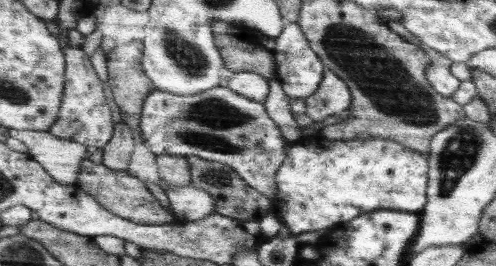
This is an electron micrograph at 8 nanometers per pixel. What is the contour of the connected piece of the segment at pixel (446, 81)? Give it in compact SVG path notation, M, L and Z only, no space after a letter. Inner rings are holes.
M421 44L420 48L426 52L426 55L432 61L426 72L428 83L438 94L451 97L458 90L461 83L452 75L451 61L444 54L438 53L430 46Z

